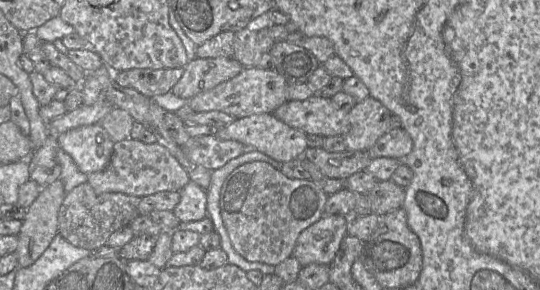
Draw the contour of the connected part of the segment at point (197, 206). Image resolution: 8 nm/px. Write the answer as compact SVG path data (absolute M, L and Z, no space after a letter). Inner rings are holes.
M190 181L180 191L180 201L173 210L180 222L199 221L207 217L207 191Z

